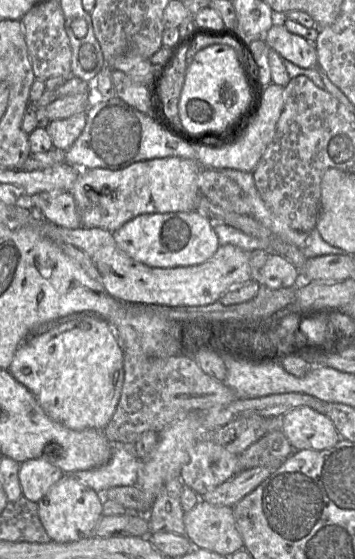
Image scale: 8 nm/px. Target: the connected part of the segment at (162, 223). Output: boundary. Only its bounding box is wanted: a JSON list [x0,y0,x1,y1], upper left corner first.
[115,213,220,268]

